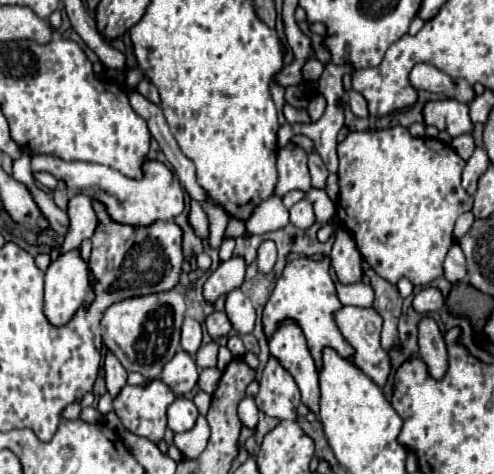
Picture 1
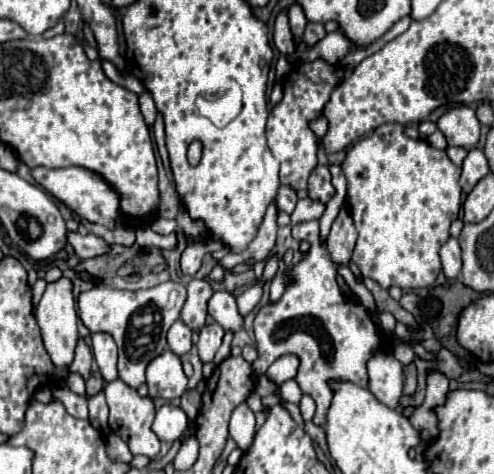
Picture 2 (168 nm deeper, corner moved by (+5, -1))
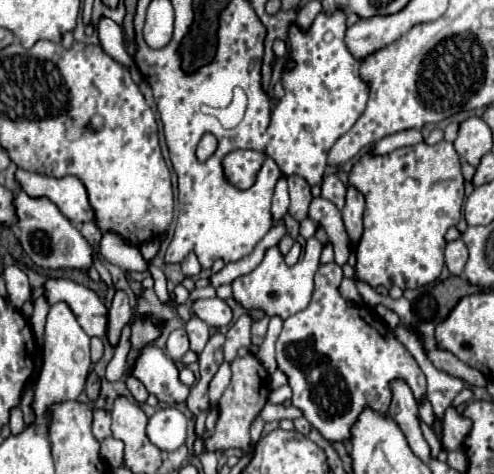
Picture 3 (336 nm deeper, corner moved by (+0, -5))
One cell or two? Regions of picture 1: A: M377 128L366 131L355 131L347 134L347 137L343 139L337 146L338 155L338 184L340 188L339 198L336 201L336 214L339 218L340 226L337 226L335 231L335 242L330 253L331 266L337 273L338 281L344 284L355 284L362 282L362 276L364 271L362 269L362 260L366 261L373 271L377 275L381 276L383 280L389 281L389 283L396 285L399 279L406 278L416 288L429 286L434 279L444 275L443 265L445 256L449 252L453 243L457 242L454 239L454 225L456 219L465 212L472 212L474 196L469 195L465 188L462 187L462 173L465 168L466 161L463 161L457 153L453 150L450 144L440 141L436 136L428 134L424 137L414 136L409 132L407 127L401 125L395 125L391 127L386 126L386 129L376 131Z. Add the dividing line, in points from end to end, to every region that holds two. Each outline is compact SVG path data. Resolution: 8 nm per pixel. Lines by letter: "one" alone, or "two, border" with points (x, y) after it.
A: two, border (340, 226), (353, 237), (362, 259)

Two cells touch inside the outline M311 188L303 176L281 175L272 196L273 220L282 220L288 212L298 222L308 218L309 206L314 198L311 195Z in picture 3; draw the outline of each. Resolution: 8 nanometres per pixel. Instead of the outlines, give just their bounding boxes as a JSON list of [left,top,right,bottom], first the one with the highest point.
[[287,174,313,222],[272,175,290,220]]

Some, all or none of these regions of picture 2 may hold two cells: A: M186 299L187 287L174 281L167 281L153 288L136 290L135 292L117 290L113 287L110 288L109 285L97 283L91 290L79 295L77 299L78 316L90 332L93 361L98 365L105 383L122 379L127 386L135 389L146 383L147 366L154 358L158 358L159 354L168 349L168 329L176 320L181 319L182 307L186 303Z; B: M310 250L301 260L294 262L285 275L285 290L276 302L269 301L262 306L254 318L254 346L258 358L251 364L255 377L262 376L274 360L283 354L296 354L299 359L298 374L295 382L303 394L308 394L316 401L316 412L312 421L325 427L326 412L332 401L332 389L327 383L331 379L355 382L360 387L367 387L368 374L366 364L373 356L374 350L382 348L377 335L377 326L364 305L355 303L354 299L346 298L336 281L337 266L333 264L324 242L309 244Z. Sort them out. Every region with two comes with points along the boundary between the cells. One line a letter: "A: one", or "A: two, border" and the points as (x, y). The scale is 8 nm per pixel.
A: two, border (90, 333), (105, 332), (113, 340), (116, 347), (116, 366), (119, 378)
B: one

